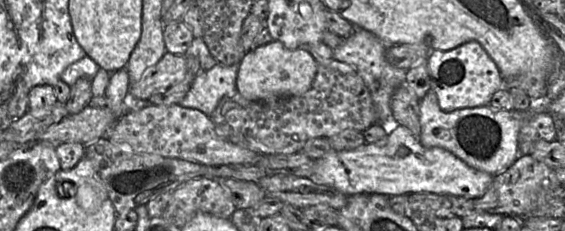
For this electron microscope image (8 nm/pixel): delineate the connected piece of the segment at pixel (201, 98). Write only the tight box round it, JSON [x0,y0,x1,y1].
[179,63,240,117]

